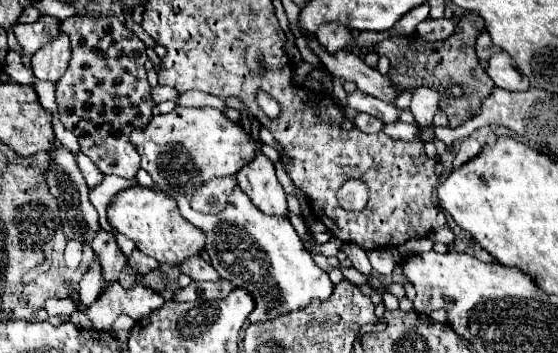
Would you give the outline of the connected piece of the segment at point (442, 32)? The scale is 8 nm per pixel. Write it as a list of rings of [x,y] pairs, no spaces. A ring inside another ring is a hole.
[[[427,18],[423,24],[417,26],[417,34],[423,38],[423,40],[445,40],[449,38],[451,34],[455,32],[455,24],[453,20],[449,18],[439,18],[439,20],[431,20]]]

